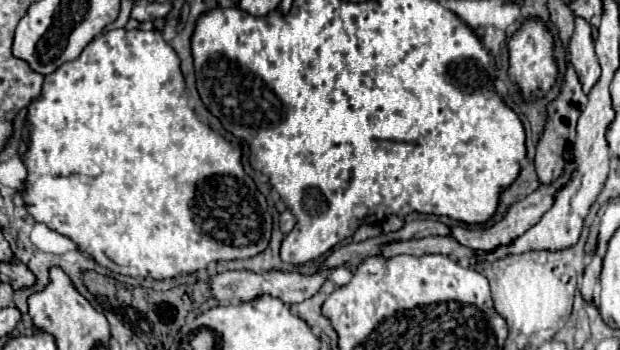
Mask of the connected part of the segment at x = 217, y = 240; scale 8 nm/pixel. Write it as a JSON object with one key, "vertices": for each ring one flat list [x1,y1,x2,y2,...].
{"vertices":[[110,30,94,38,84,52,72,60,62,64,58,72,46,76,42,86,42,98,34,100,28,108,28,122,34,128,30,148,24,154,24,164,28,168,28,182,22,192,26,210,34,216,36,222,46,224,50,230,60,232,74,240,80,248,84,248,100,266,134,276,134,278,154,278,168,280,182,274,194,274,198,270,206,270,212,262,222,260,244,260,254,258,264,252,270,244,272,236,272,214,268,210,268,202,264,194,258,190,254,180,244,172,242,166,242,146,228,142,224,136,216,134,208,124,200,122,194,110,188,106,186,82,180,70,180,58,172,46,162,40,158,30]]}

